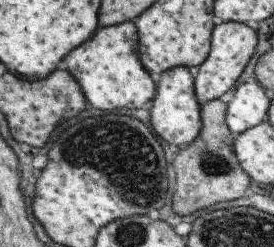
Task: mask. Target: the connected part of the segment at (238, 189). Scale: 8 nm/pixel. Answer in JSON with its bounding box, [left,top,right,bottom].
[171,99,251,216]

